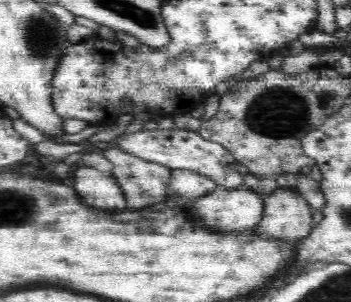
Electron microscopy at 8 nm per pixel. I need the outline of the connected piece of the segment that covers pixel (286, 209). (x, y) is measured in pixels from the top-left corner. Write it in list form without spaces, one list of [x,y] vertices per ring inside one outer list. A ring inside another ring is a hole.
[[[276,188],[265,200],[262,221],[254,229],[268,237],[308,237],[314,222],[312,207],[296,189]]]

